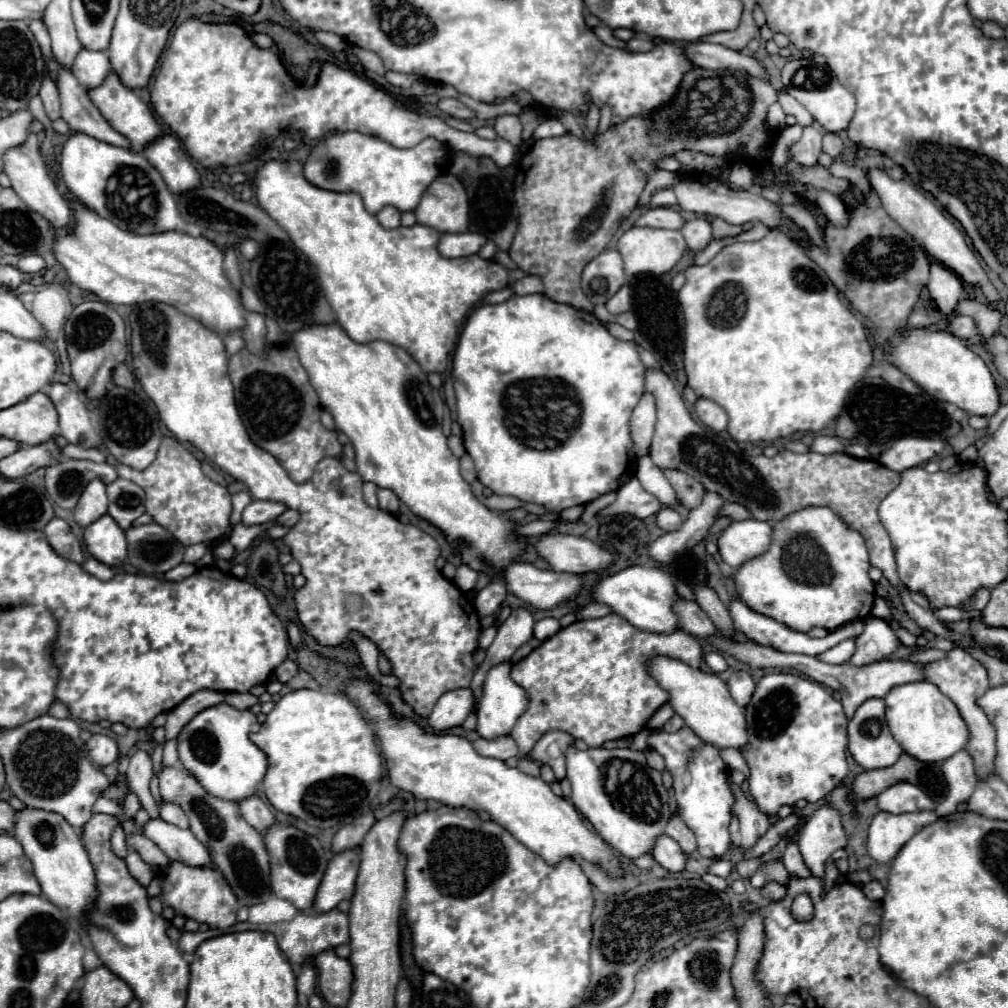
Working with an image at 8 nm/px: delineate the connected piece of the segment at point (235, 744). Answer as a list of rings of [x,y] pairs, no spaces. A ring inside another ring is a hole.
[[[222,703],[200,711],[178,735],[180,763],[184,765],[202,787],[220,799],[234,799],[240,803],[246,795],[256,795],[260,783],[268,769],[268,759],[262,749],[250,741],[250,733],[256,733],[260,723],[254,713],[236,711],[234,707]]]

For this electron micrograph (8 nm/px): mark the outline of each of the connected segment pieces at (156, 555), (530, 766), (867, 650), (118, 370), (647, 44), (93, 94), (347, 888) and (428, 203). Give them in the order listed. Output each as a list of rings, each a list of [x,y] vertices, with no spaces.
[[[156,523],[130,527],[126,531],[128,561],[148,575],[162,575],[182,563],[184,547]]]
[[[520,757],[520,759],[518,759],[518,769],[520,769],[522,773],[526,773],[526,775],[534,775],[534,777],[540,775],[540,765],[538,765],[536,761],[526,759],[526,757]]]
[[[882,619],[864,621],[862,635],[856,637],[856,651],[850,659],[852,665],[868,665],[890,657],[900,647],[900,639]]]
[[[118,363],[118,367],[114,367],[114,375],[112,375],[112,381],[120,387],[126,387],[126,389],[134,389],[134,375],[132,371],[126,367],[126,363]]]
[[[630,39],[624,49],[630,53],[642,53],[642,51],[650,51],[652,47],[654,47],[654,43],[650,39]]]
[[[110,73],[106,77],[106,81],[96,87],[96,89],[88,89],[90,99],[94,101],[94,105],[100,109],[102,117],[122,135],[126,135],[126,139],[130,139],[130,149],[132,151],[144,151],[146,143],[150,143],[150,139],[158,139],[158,135],[162,135],[160,125],[156,123],[150,107],[128,87],[122,85],[122,81],[118,79],[116,73]]]
[[[356,851],[336,853],[328,863],[320,889],[316,893],[314,911],[326,913],[330,909],[334,909],[340,901],[352,899],[358,867],[360,867],[360,857]]]
[[[444,173],[426,189],[414,211],[420,225],[438,229],[440,233],[468,231],[468,193],[458,177]]]

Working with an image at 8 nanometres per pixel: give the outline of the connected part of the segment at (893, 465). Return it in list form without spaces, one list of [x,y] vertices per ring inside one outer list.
[[[906,435],[891,443],[888,451],[880,455],[880,463],[896,473],[902,473],[904,469],[930,461],[934,455],[938,455],[944,449],[944,445],[946,445],[944,439]]]

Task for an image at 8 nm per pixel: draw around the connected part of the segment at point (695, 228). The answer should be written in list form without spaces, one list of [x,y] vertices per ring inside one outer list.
[[[690,219],[682,229],[682,235],[686,239],[686,247],[692,253],[700,253],[712,241],[712,227],[704,219]]]

